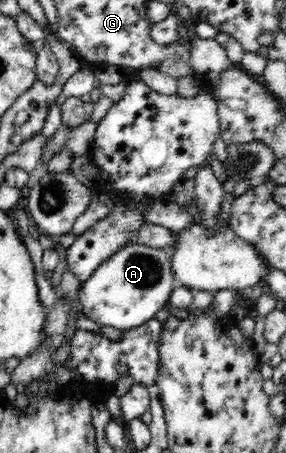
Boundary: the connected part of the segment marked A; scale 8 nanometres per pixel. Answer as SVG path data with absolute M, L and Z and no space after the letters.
M144 244L125 245L80 284L77 298L81 302L81 312L93 322L101 327L127 331L155 319L155 313L169 300L174 289L174 279L171 261L165 249L151 248Z

